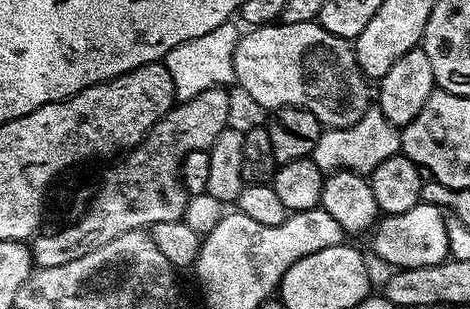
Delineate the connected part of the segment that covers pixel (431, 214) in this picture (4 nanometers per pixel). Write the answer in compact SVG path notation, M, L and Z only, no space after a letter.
M426 201L411 207L411 211L382 216L371 230L373 253L394 270L425 268L443 264L450 256L446 214L437 205Z

